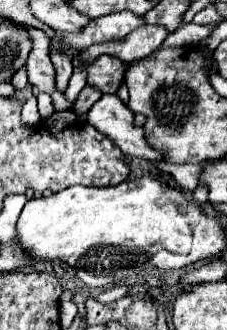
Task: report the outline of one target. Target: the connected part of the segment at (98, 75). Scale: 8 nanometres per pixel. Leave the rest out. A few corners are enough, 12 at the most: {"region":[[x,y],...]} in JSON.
{"region":[[101,55],[97,63],[73,67],[87,71],[87,85],[117,93],[123,79],[119,59]]}

